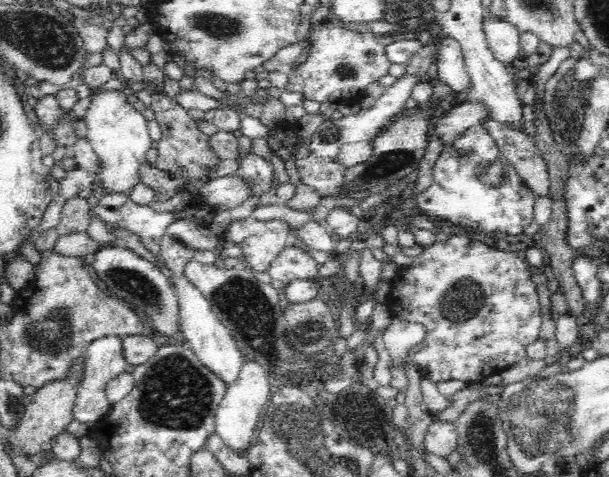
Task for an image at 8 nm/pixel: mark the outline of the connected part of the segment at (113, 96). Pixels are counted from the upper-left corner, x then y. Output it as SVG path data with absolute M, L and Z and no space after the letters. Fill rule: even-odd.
M103 84L91 88L90 106L83 120L86 124L85 137L92 145L94 153L103 161L103 170L98 174L100 179L99 192L130 194L138 183L140 166L146 159L146 153L155 144L150 138L148 120L142 112L134 108L130 98L122 90L104 90Z

